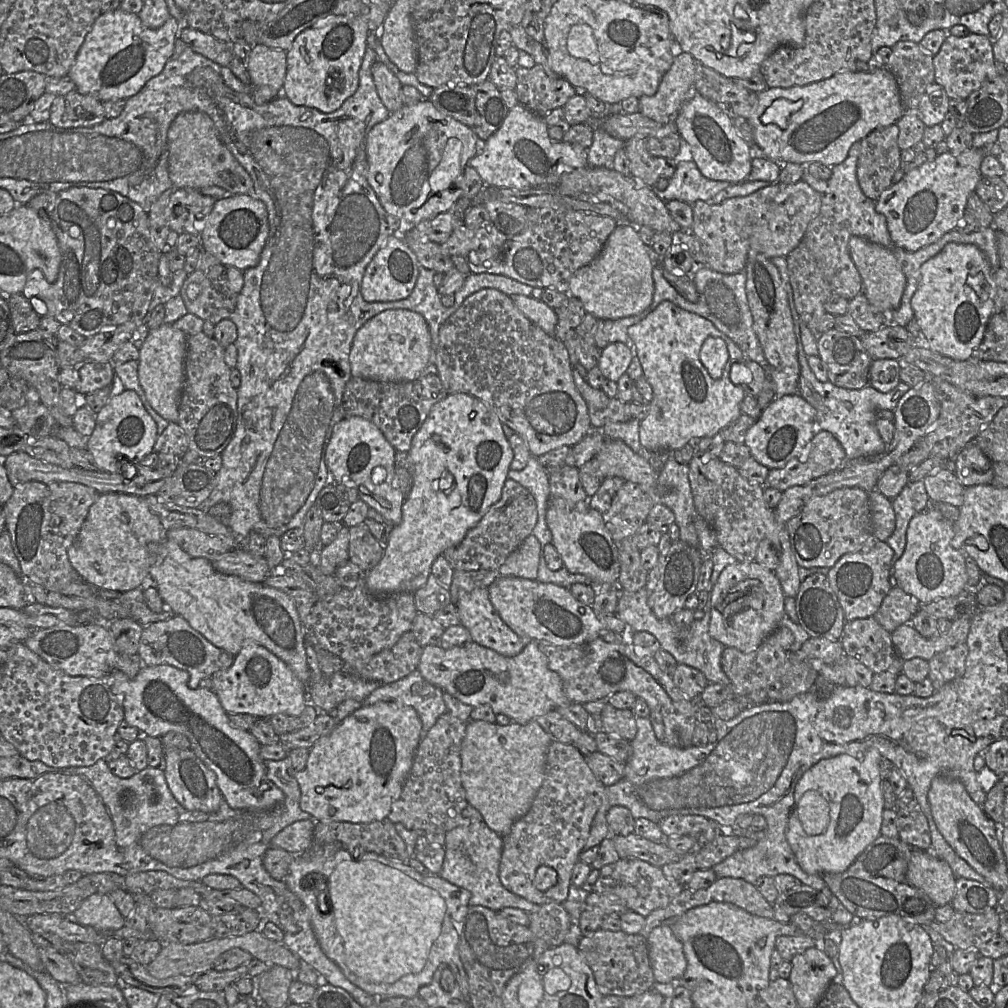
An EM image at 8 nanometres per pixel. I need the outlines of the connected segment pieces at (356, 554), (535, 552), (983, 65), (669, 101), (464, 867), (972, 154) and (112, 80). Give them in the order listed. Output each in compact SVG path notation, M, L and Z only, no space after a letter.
M358 524L349 528L349 561L365 572L370 571L380 561L384 546L371 534L368 527Z
M530 534L499 567L499 576L535 580L539 568L539 555L539 541Z
M969 33L964 37L948 34L939 52L933 57L935 83L941 85L950 99L966 100L969 95L994 80L998 75L990 36Z
M682 51L662 77L657 92L638 98L639 112L658 123L674 119L693 89L695 69L694 57Z
M469 803L462 812L462 823L445 832L444 848L445 857L439 876L471 893L469 907L479 905L493 911L512 907L527 913L540 909L540 905L527 901L503 886L499 878L503 837L490 829L481 813Z
M988 144L984 148L971 148L970 150L964 151L962 153L951 153L947 152L941 155L938 155L933 161L927 162L911 172L905 174L905 176L896 184L892 184L886 190L882 192L878 200L876 201L875 209L878 213L884 215L887 221L887 228L890 235L890 238L894 245L908 251L915 252L919 249L930 245L931 243L939 240L945 233L954 230L957 227L959 219L962 219L965 214L965 209L968 201L968 197L971 193L975 192L976 186L983 177L980 171L982 160L990 155L990 148L992 148L993 144Z
M118 8L102 13L94 22L81 45L68 76L76 85L76 91L91 95L102 102L128 99L137 94L153 77L159 75L170 60L175 48L178 21L170 17L161 27L150 29L144 26L135 13Z

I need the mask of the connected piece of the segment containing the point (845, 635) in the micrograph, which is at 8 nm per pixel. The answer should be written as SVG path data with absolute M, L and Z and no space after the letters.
M874 616L846 621L840 641L844 654L859 660L872 672L902 673L904 660L893 645L891 633Z

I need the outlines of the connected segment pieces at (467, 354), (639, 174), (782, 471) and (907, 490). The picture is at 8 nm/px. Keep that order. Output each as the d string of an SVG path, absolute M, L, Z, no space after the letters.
M487 288L468 296L441 325L434 363L448 394L468 394L487 405L499 421L525 441L532 456L561 446L573 446L592 427L587 405L578 392L564 343L527 319L511 297Z
M633 137L625 141L624 149L630 163L630 175L649 187L660 178L670 179L675 173L674 159L649 154L647 138Z
M820 430L809 442L805 454L782 468L769 471L765 486L784 492L788 488L804 485L841 469L846 460L845 450L840 442L830 432Z
M923 480L909 482L900 494L892 500L895 513L895 530L886 543L894 551L891 567L891 587L897 586L893 575L893 565L902 556L906 547L907 528L910 520L924 511L931 503Z

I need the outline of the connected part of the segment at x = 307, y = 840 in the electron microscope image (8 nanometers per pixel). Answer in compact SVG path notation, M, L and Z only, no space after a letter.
M300 820L280 831L270 843L272 848L281 848L292 854L302 854L314 841L315 821Z

